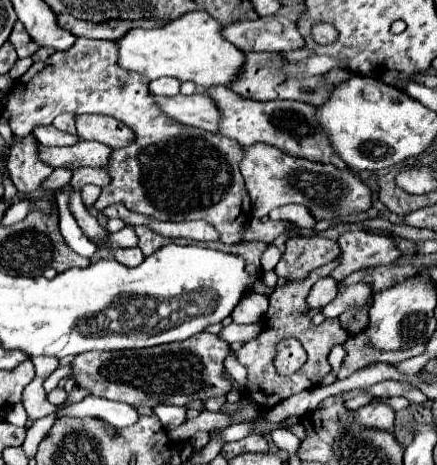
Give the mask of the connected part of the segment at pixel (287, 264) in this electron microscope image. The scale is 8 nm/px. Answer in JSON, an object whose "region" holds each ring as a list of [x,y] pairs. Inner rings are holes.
{"region":[[[290,224],[290,238],[286,242],[286,250],[274,268],[276,276],[286,278],[288,282],[304,280],[312,270],[340,256],[340,246],[336,240],[324,238],[320,234],[300,236],[296,230],[298,228]]]}

